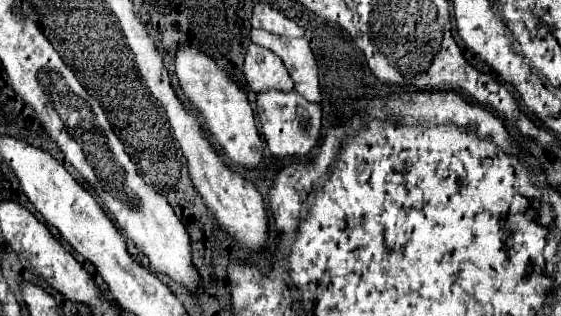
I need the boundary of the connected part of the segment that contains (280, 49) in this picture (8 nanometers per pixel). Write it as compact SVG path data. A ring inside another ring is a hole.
M252 29L250 41L272 51L274 55L278 55L284 61L284 65L294 81L294 89L302 97L306 97L308 101L316 101L316 103L322 101L320 85L318 85L318 65L316 65L310 45L304 37L284 39L284 37L272 35L268 31Z

